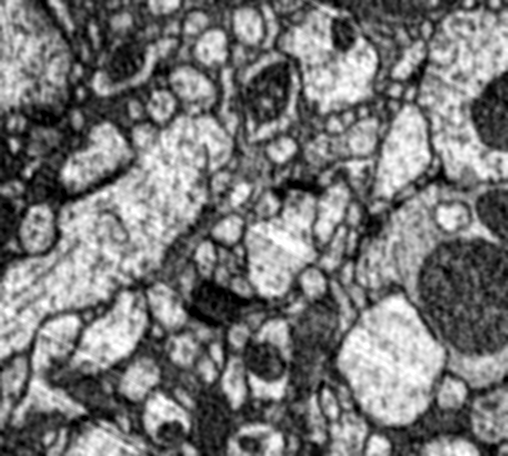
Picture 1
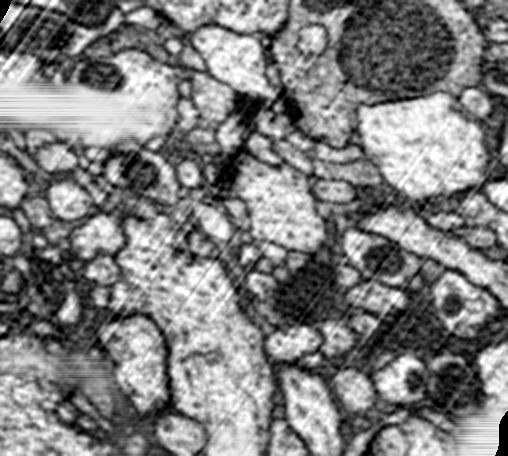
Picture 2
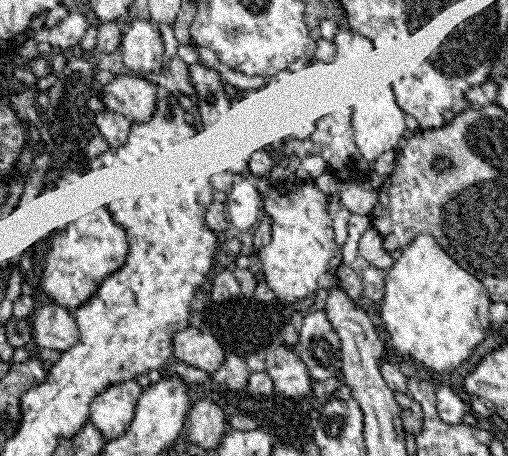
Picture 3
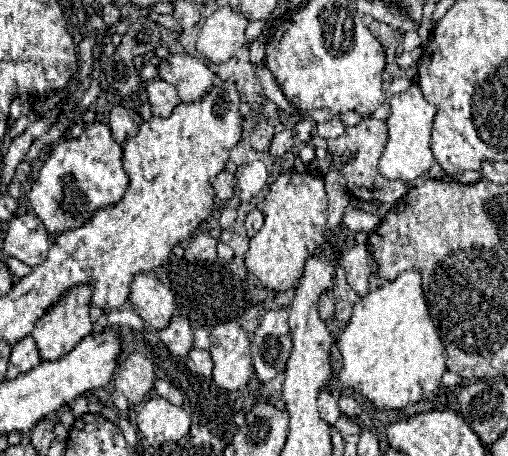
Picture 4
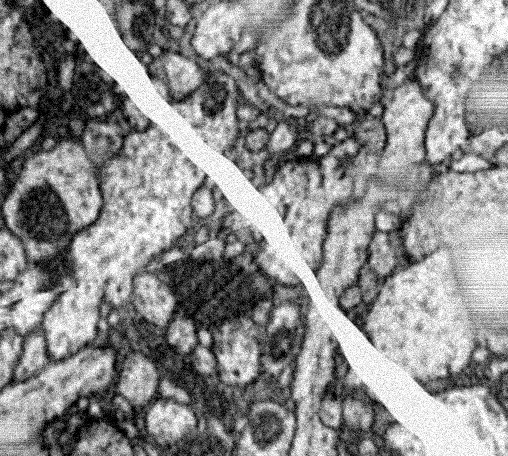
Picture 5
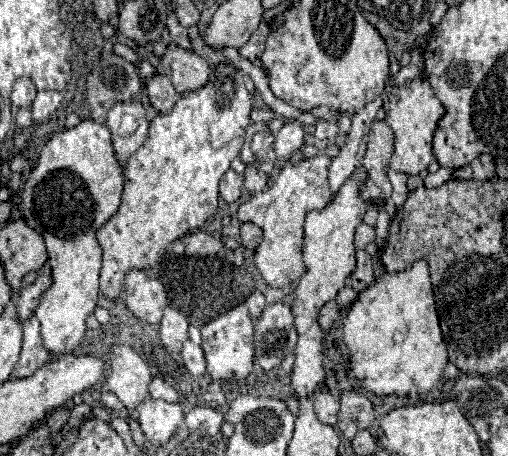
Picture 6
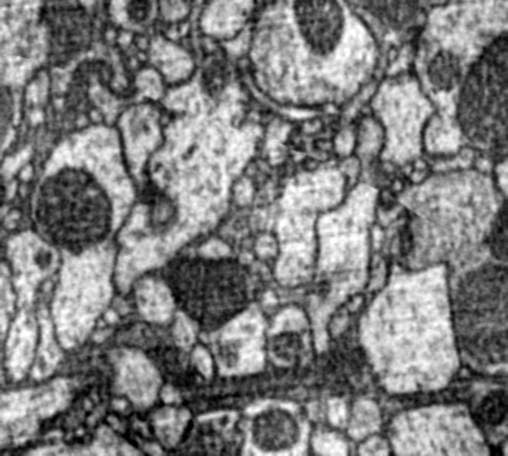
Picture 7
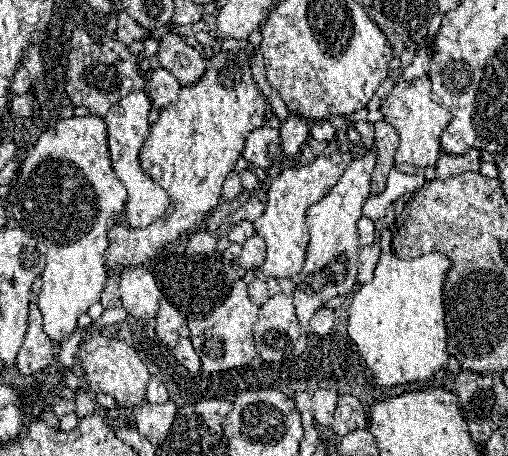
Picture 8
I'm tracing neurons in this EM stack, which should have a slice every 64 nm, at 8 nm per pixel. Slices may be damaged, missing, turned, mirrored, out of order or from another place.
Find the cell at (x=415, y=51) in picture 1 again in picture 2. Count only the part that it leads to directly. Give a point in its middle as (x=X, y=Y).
(x=145, y=17)

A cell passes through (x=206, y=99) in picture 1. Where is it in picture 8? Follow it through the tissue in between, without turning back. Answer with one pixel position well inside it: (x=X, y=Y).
(x=185, y=62)

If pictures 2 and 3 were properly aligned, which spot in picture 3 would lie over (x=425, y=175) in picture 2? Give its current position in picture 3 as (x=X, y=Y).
(x=413, y=331)

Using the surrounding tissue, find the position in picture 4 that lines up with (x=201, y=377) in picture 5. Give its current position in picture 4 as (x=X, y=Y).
(x=194, y=377)

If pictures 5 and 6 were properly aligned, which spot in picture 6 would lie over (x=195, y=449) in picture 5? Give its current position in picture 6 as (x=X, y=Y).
(x=187, y=450)

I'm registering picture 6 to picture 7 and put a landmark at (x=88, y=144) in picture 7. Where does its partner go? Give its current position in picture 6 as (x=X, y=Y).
(x=75, y=139)

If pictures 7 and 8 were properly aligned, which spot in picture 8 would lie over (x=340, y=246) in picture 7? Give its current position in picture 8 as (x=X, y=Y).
(x=327, y=241)

